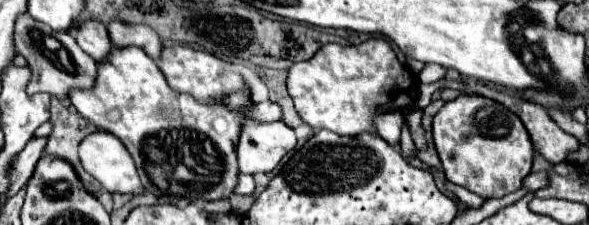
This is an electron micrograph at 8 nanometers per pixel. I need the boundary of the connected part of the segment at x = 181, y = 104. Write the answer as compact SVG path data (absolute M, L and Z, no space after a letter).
M139 47L113 49L97 69L97 83L89 91L71 91L79 115L103 131L117 135L135 159L143 187L163 203L193 203L227 199L239 179L237 143L247 119L271 123L281 119L279 105L265 101L247 109L203 105L191 95L171 91L161 69Z

